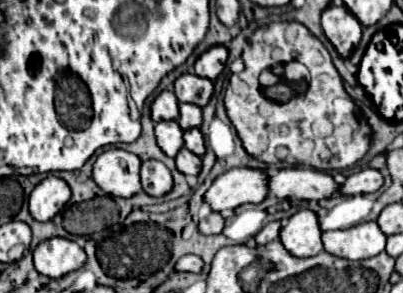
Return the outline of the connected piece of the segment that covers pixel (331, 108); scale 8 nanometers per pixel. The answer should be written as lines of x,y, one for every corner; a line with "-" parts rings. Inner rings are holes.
279,21
259,27
251,35
249,49
241,53
241,59
245,69
229,77
223,103
227,117
231,119
245,151
251,157
269,165
275,165
275,161
287,161
291,165
313,167
319,171
345,169
365,157
371,145
371,127
361,109
347,95
329,51
315,35
311,35
311,31
307,31
307,27
295,21
-
293,59
309,69
309,89
287,103
263,99
257,81
261,71
277,61

